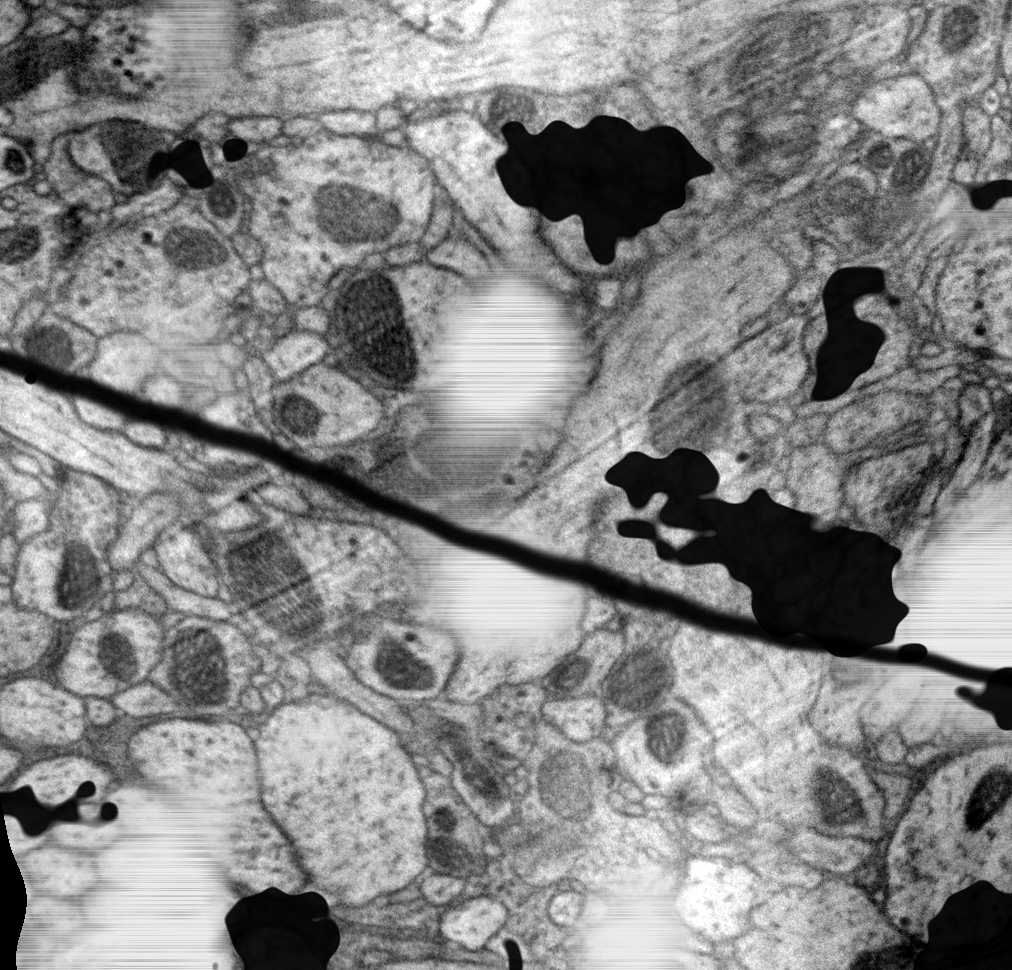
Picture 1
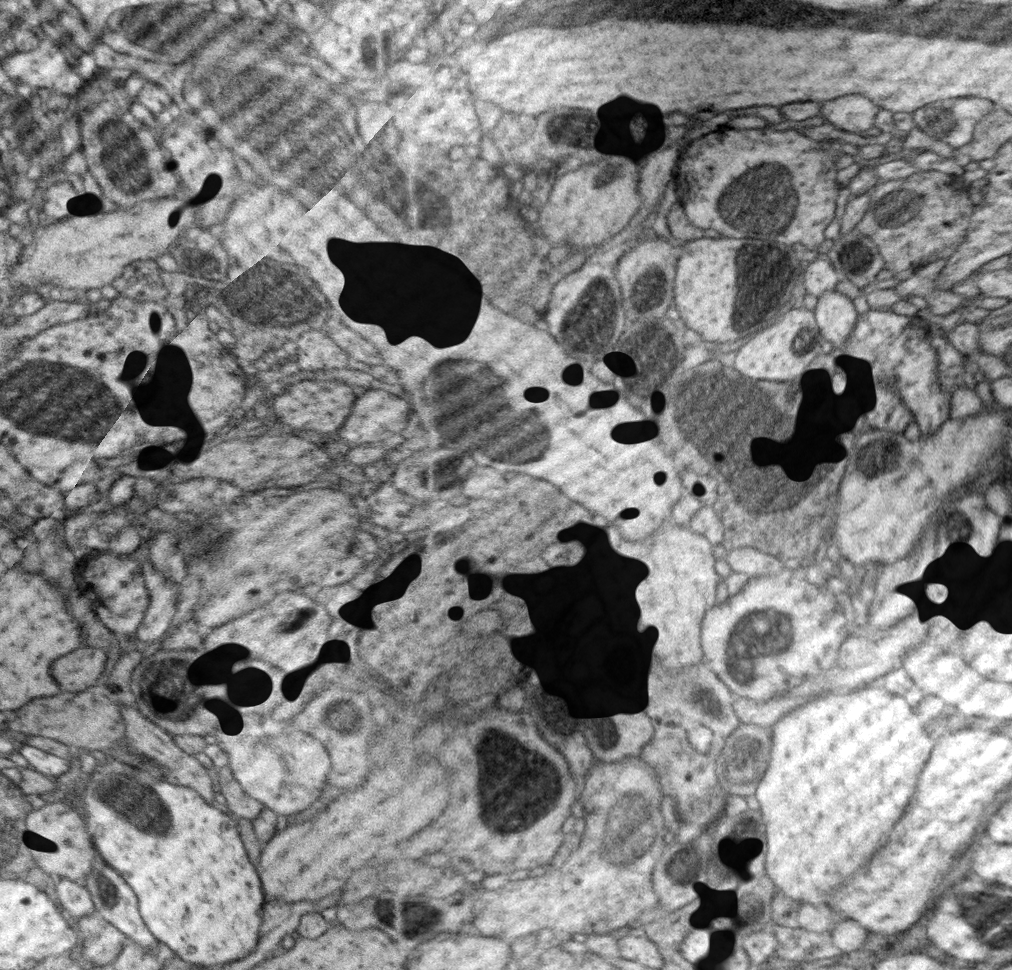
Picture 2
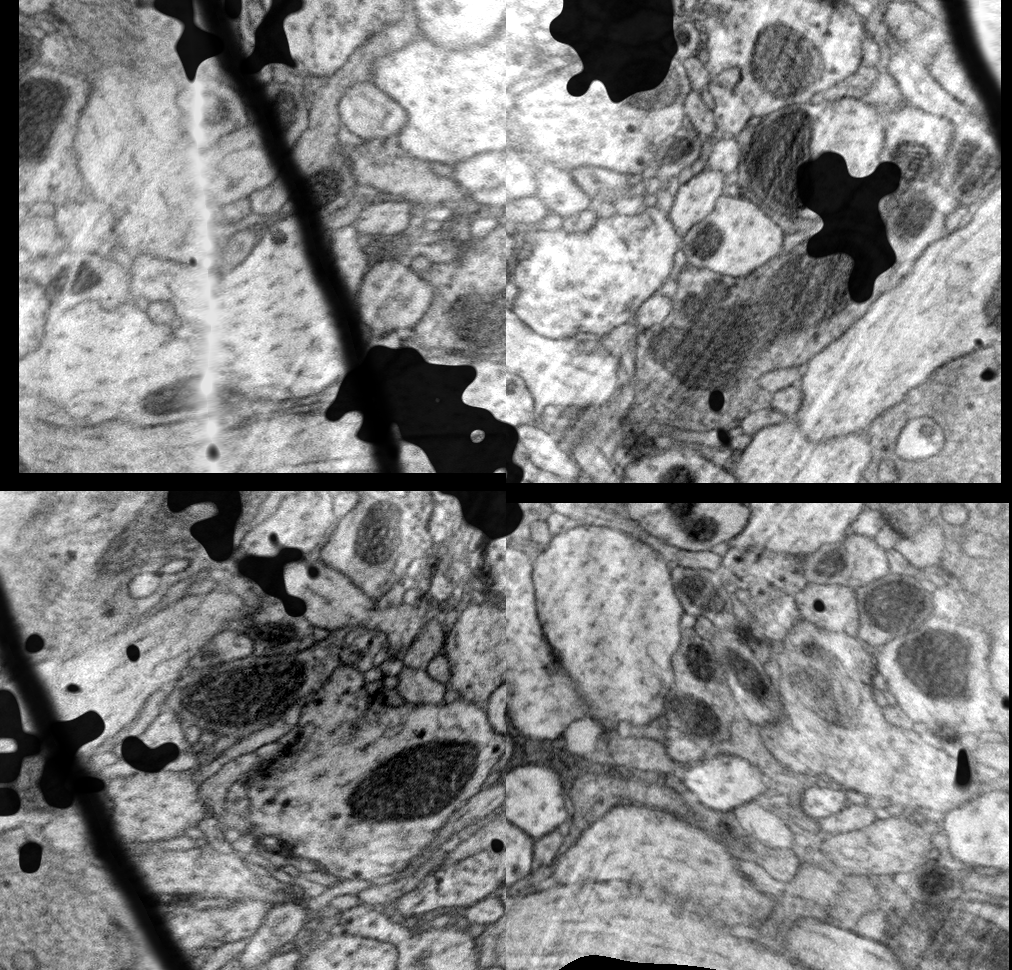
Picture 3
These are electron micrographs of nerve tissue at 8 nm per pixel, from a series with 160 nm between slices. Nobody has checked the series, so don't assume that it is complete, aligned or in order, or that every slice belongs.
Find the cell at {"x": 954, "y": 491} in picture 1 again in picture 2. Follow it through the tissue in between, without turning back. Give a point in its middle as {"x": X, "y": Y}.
{"x": 155, "y": 625}

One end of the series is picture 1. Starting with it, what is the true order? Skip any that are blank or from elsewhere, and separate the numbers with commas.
1, 3, 2

